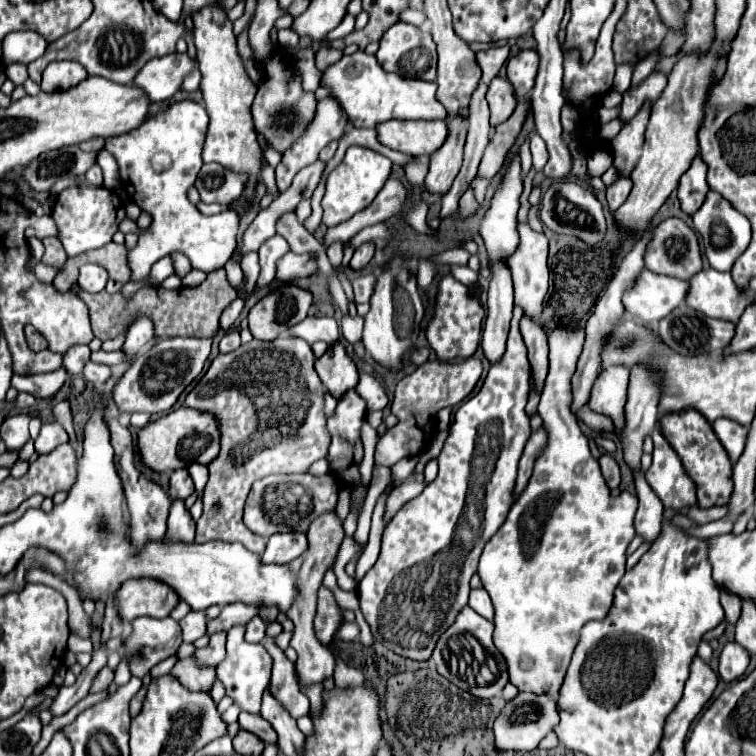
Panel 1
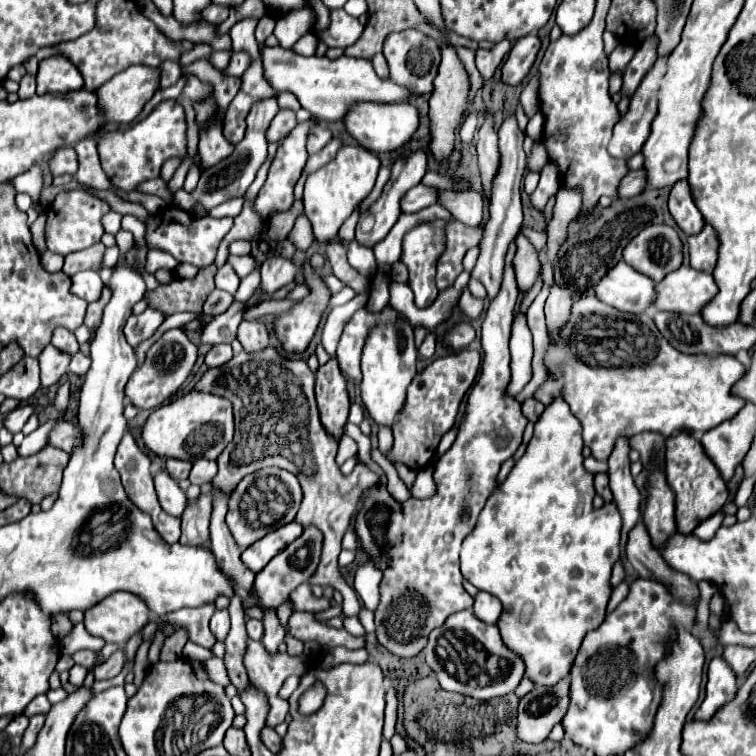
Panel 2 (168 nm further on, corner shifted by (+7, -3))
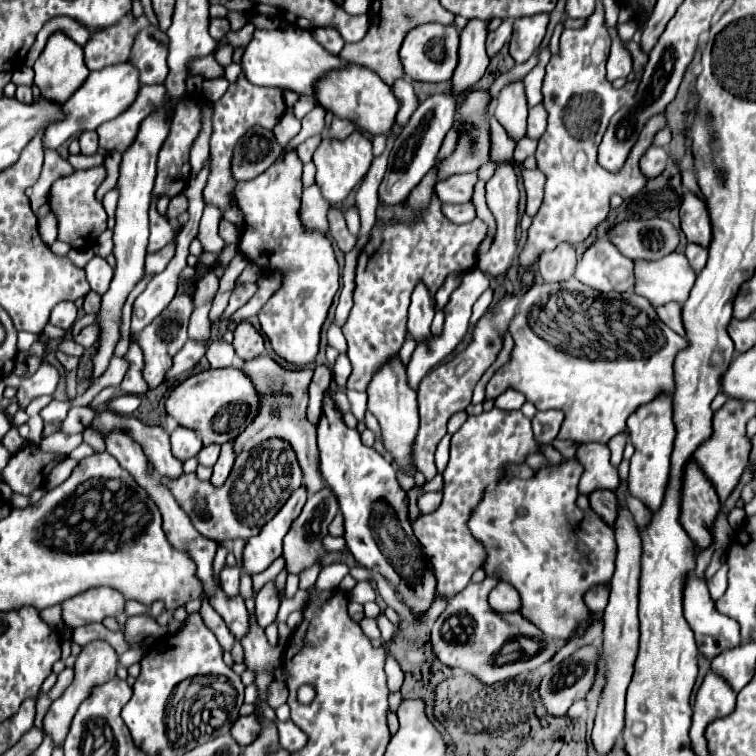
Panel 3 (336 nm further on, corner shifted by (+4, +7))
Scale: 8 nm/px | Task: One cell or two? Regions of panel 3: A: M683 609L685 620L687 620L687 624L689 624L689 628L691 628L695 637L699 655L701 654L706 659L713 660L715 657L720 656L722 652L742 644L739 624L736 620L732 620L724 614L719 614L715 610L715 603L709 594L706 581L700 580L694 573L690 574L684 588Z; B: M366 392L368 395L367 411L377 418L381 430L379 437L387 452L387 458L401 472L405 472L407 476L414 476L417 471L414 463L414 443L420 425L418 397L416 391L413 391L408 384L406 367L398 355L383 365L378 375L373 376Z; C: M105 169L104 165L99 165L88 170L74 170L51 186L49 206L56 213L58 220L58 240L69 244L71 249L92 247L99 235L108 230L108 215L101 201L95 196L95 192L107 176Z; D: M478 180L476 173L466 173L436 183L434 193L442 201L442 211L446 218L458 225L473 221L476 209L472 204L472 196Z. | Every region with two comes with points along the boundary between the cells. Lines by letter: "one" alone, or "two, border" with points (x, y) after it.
A: one
B: one
C: one
D: two, border (442, 203), (457, 203), (471, 203)

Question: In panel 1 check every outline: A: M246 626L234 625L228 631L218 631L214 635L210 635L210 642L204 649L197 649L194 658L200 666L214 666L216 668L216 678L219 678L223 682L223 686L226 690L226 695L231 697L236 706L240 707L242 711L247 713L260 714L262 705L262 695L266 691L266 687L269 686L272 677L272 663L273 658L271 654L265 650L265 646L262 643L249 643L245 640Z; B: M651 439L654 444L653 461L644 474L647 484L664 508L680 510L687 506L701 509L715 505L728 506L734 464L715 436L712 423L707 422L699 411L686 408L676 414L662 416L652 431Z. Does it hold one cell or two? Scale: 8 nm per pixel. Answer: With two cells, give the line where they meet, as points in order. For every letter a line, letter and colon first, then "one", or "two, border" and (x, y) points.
A: two, border (227, 631), (225, 656), (215, 667)
B: two, border (659, 421), (664, 438), (680, 460), (684, 471), (695, 487), (696, 505)

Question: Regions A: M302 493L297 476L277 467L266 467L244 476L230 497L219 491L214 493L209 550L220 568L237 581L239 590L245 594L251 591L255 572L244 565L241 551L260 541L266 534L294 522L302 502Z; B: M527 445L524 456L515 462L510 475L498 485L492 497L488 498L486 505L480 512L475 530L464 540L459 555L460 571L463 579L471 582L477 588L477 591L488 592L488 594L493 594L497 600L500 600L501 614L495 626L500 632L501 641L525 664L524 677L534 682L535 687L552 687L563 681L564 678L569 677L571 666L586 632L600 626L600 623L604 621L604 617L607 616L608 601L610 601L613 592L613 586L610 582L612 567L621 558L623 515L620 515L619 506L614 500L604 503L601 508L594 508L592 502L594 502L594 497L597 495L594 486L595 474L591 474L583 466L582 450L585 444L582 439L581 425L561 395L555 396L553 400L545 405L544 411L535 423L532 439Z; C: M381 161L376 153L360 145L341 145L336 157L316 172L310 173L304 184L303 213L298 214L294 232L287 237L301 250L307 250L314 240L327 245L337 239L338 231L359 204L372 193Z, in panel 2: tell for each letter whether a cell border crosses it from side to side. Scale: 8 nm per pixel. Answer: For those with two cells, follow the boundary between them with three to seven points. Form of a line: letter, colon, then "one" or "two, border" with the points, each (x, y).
A: two, border (229, 497), (226, 502), (227, 509), (224, 521), (233, 540), (242, 549)
B: one
C: two, border (303, 213), (310, 222), (313, 236), (316, 239)

